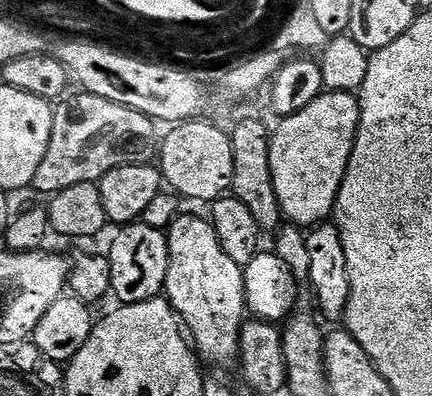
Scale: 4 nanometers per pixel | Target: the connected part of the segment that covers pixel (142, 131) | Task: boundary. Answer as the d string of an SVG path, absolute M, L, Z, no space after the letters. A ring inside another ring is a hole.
M77 91L74 97L66 96L56 102L53 110L51 143L47 147L47 155L43 155L43 163L39 163L39 171L35 171L32 188L52 195L67 187L75 187L75 183L99 183L103 175L107 175L107 171L115 171L115 167L148 165L159 153L159 133L157 137L156 127L154 118L131 107L123 107L123 103L111 103L111 99L99 99L99 95L84 91Z

